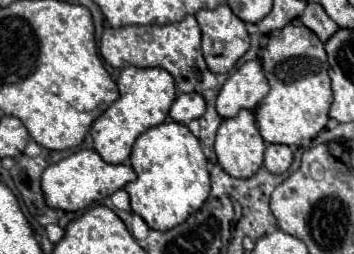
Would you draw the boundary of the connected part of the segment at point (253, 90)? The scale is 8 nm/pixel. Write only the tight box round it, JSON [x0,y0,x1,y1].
[215,59,269,119]

